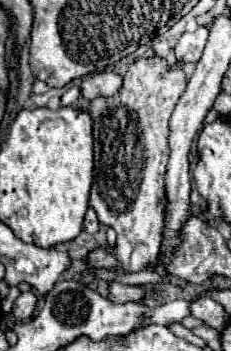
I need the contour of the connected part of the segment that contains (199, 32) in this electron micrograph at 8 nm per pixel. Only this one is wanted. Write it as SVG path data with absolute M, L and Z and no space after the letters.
M197 27L193 31L185 31L181 35L181 39L177 41L175 49L175 57L179 63L197 63L201 59L203 47L207 43L207 35L209 29L207 27Z

